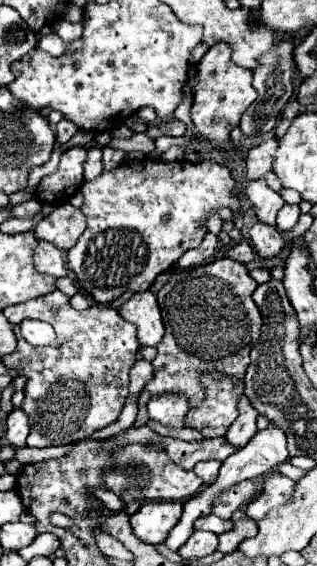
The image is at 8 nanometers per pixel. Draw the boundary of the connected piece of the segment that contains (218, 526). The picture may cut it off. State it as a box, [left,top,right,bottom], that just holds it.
[194,515,232,535]

